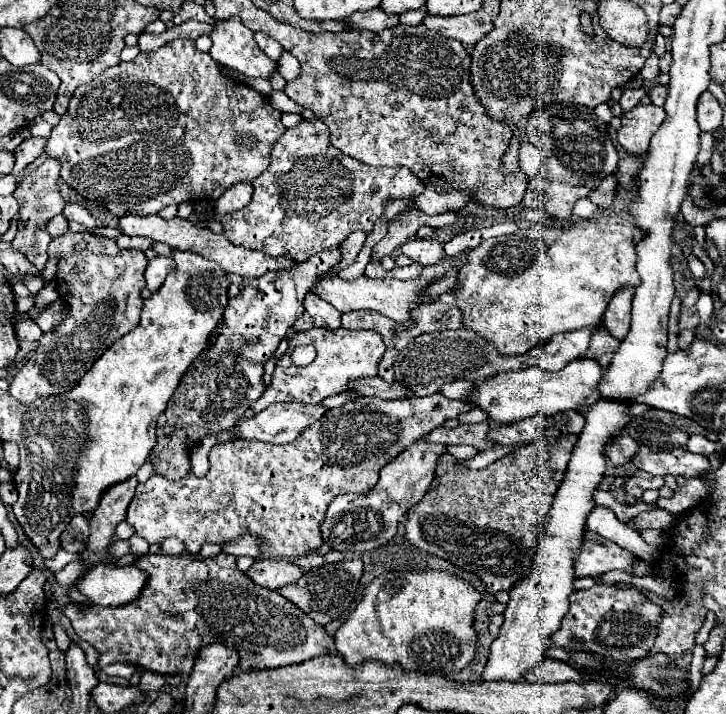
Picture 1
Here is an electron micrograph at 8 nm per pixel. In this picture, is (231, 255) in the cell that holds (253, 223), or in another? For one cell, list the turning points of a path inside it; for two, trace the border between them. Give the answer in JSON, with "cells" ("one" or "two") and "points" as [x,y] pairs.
{"cells":"two","points":[[224,234],[224,237],[234,245],[245,247],[249,250],[263,251],[266,255],[271,256],[288,255],[295,262]]}

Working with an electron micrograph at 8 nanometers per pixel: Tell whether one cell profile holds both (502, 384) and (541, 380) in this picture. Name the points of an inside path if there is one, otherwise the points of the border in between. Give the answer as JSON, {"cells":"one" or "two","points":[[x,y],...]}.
{"cells":"one","points":[[540,379]]}

